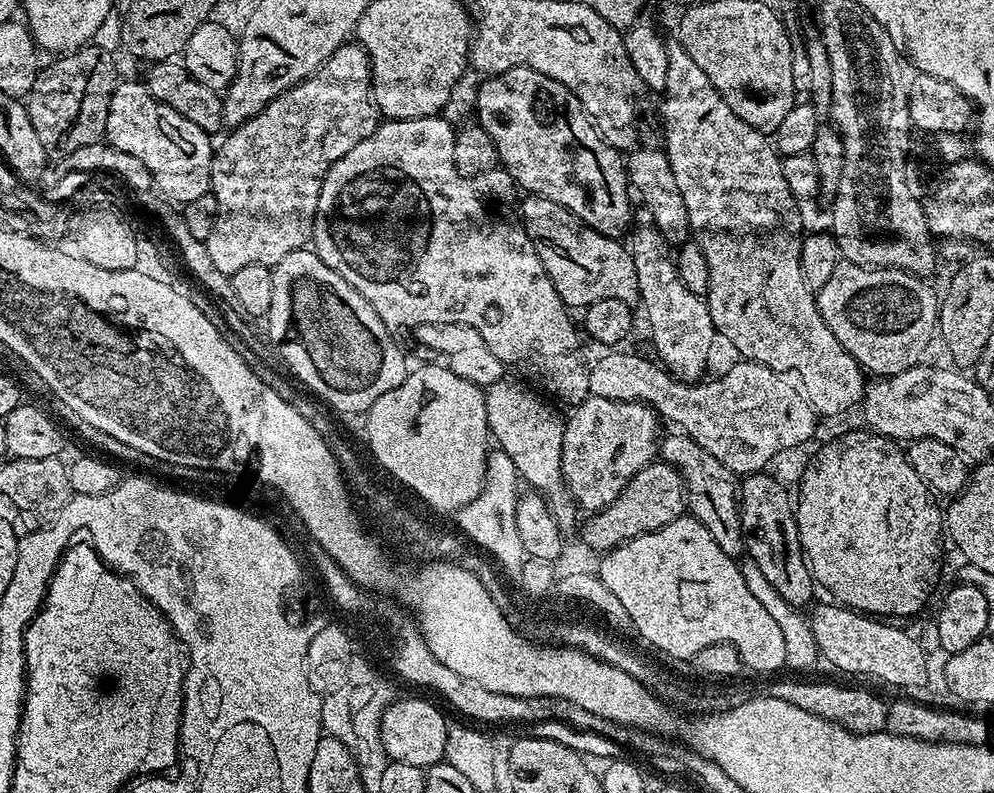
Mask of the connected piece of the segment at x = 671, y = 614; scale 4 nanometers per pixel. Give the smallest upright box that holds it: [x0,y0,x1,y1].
[598,514,786,672]

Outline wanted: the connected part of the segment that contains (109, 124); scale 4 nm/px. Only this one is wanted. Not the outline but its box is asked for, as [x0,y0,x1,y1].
[104,80,214,206]

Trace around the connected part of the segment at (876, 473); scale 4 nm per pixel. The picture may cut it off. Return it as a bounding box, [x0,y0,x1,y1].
[794,430,942,618]

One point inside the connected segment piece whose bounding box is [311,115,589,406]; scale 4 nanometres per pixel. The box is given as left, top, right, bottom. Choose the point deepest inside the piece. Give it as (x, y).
(423, 244)

